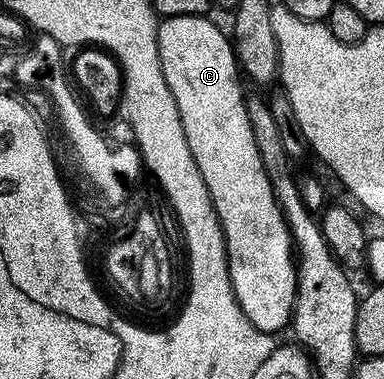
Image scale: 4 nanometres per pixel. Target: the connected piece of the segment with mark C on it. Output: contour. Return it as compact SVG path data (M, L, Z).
M180 16L179 18L164 18L157 26L157 41L159 42L159 62L163 66L163 78L167 78L167 86L175 98L175 106L179 106L179 118L183 122L183 134L187 138L187 146L191 146L191 154L195 158L195 166L199 166L199 174L203 174L203 182L207 182L207 190L213 199L213 209L221 223L223 238L225 239L225 253L229 259L229 277L235 298L247 314L247 318L259 330L270 334L277 334L281 327L290 323L293 315L293 303L297 300L297 266L295 263L295 249L289 238L289 228L285 225L285 218L281 215L281 208L273 196L273 187L263 170L263 162L259 158L259 150L255 150L255 134L251 134L251 122L247 118L247 92L241 89L243 76L237 66L237 55L233 53L233 46L228 35L225 36L212 24L212 19L204 16Z

